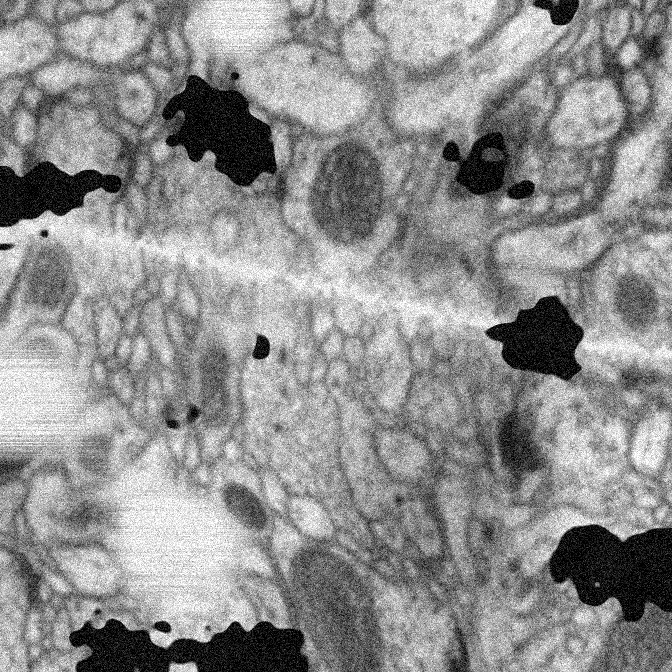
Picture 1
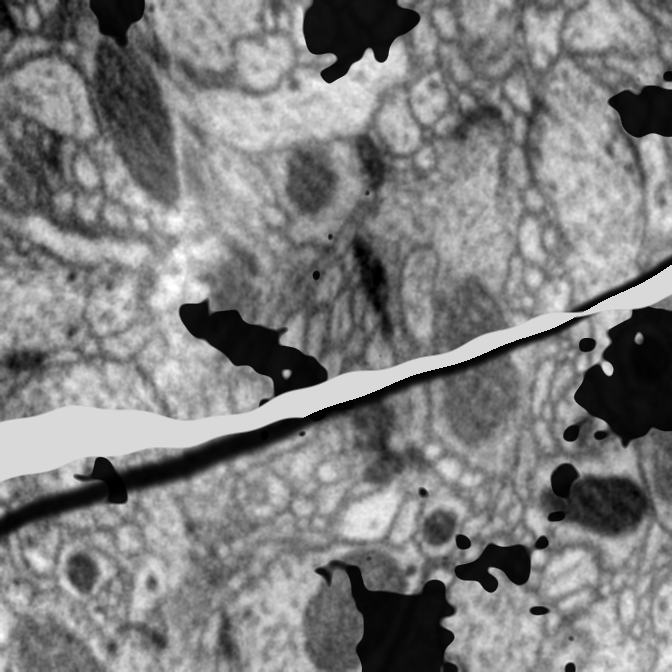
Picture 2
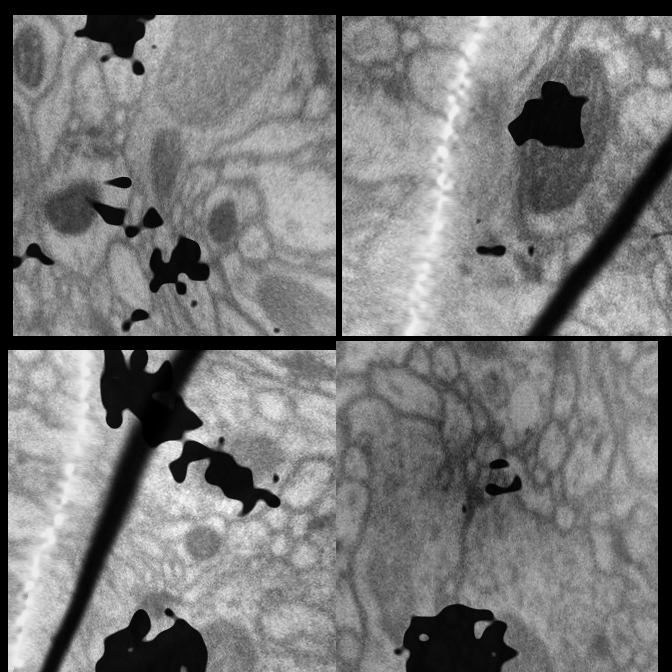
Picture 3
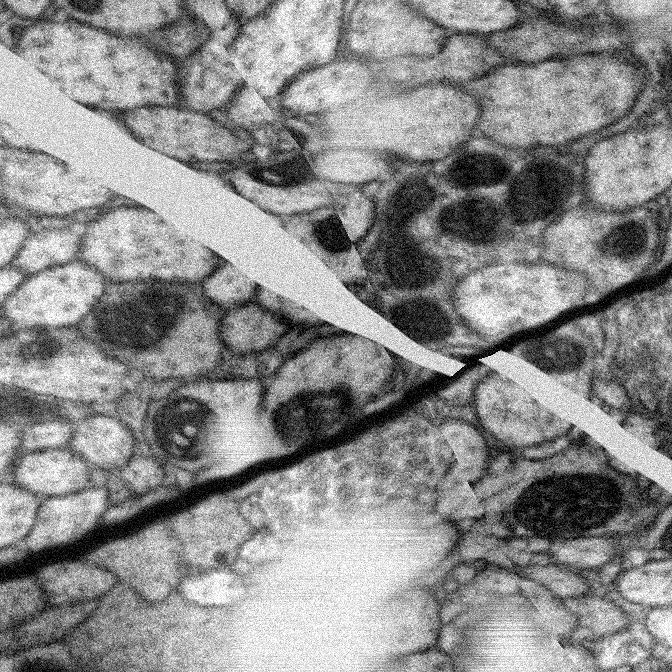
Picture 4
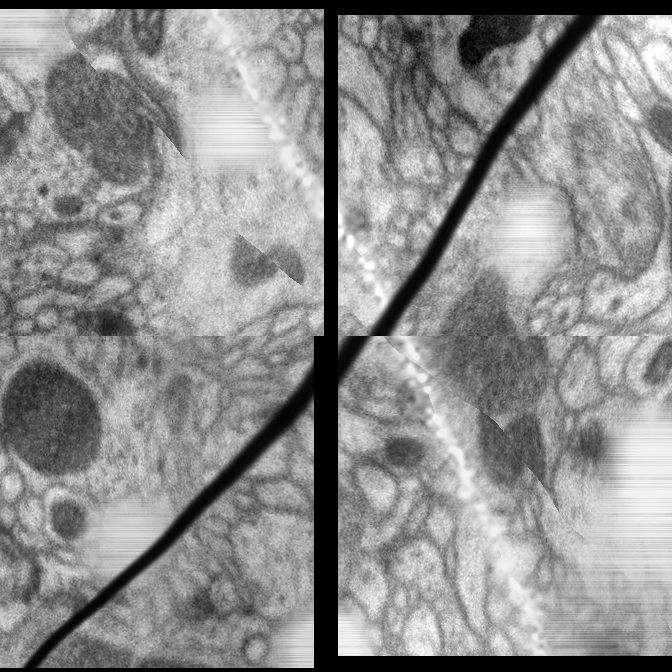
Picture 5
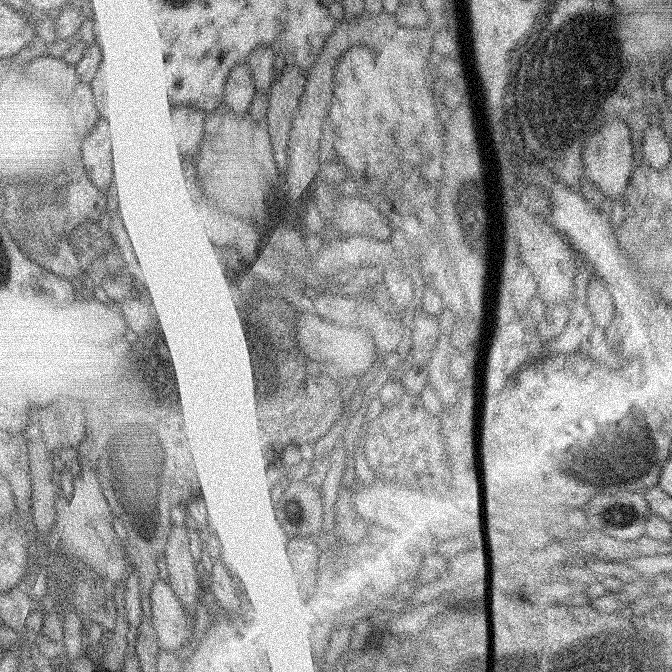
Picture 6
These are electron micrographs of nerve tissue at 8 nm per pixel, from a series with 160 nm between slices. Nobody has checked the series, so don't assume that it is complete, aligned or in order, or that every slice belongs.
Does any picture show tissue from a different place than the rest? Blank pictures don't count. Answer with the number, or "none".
4

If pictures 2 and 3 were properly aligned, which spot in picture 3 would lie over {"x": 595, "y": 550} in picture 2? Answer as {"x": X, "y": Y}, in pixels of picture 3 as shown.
{"x": 87, "y": 247}

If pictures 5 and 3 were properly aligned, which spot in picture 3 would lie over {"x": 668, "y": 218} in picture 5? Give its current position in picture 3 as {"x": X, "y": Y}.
{"x": 343, "y": 575}

